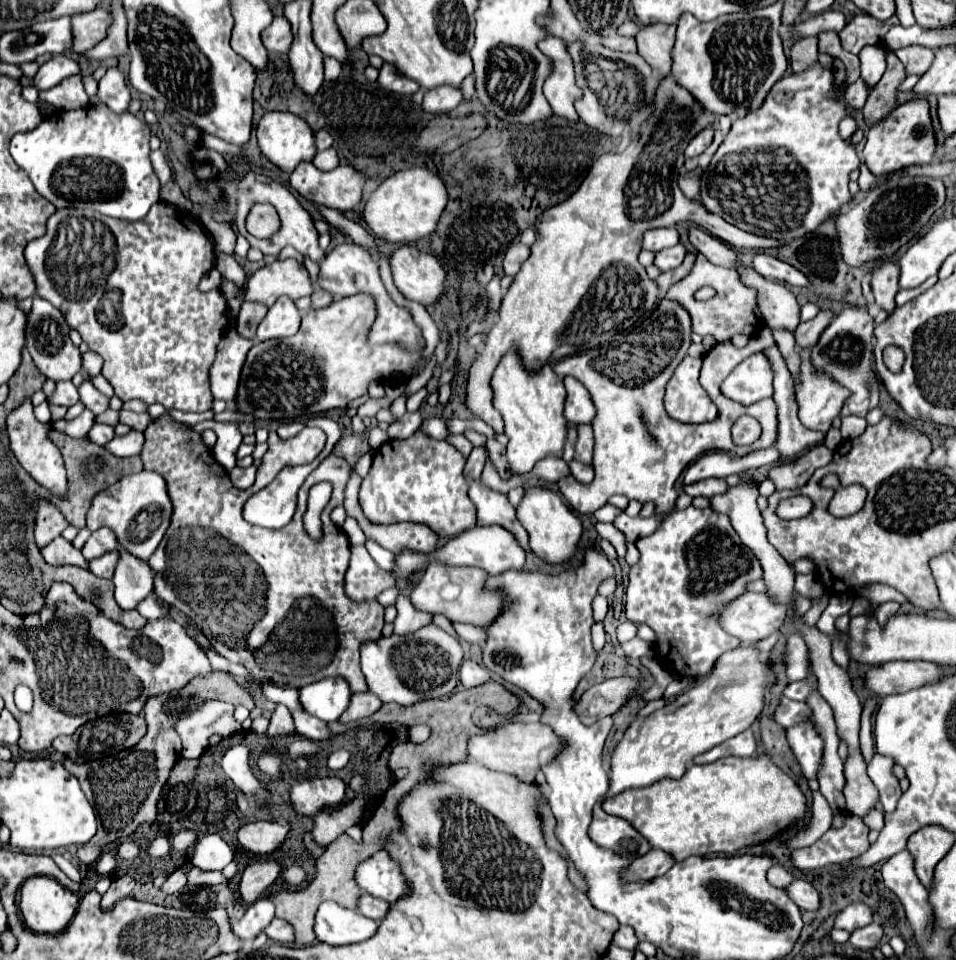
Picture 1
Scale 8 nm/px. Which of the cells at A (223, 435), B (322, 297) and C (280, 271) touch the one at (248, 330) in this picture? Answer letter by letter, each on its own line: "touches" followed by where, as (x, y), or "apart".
A: apart
B: apart
C: touches (257, 301)

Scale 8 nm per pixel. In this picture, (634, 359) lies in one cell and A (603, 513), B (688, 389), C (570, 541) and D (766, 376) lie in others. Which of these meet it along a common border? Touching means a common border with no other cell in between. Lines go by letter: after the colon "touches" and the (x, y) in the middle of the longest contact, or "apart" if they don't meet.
A: touches (599, 507)
B: touches (702, 387)
C: touches (567, 504)
D: touches (729, 374)

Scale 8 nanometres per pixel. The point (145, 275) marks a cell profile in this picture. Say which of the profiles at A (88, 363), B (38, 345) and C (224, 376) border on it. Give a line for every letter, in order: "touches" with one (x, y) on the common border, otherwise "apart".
A: touches (100, 356)
B: touches (55, 307)
C: touches (211, 365)

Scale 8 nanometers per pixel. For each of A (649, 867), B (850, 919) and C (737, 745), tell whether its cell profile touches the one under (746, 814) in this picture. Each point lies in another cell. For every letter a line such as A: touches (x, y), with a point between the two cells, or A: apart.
A: touches (666, 851)
B: apart
C: touches (722, 757)

